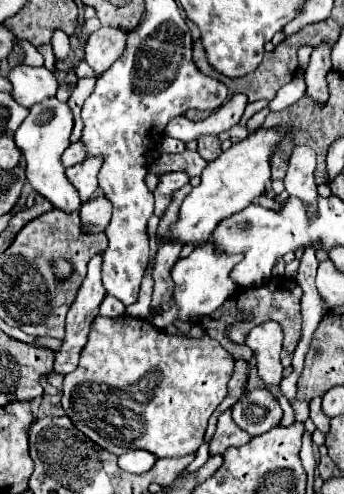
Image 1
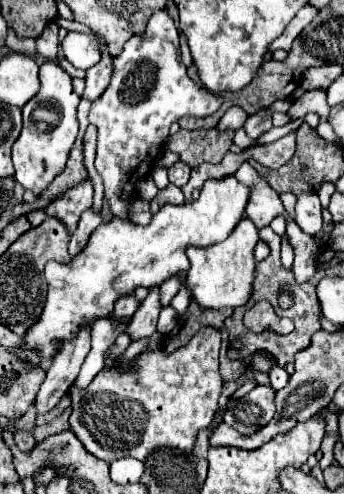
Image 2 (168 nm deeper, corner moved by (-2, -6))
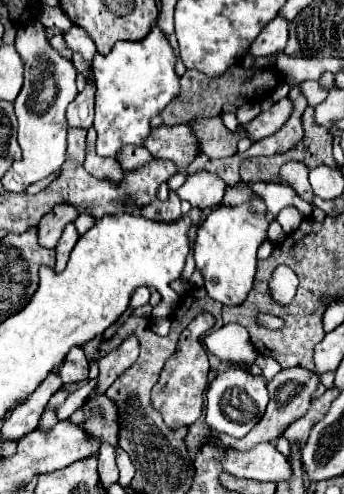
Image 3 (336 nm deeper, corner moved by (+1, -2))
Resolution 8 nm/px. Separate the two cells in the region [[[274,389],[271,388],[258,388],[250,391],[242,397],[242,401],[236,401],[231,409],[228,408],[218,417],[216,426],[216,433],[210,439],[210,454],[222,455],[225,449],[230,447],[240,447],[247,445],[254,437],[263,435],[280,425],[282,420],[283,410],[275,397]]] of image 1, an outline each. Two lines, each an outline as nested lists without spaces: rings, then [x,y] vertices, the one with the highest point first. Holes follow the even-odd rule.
[[[268,387],[246,393],[242,401],[236,401],[231,407],[234,424],[250,433],[252,438],[280,425],[283,410],[274,392],[274,389]]]
[[[230,408],[218,417],[215,432],[209,442],[209,453],[220,456],[224,453],[225,449],[247,445],[247,443],[253,439],[250,433],[243,431],[243,429],[238,428],[237,425],[234,424]]]

